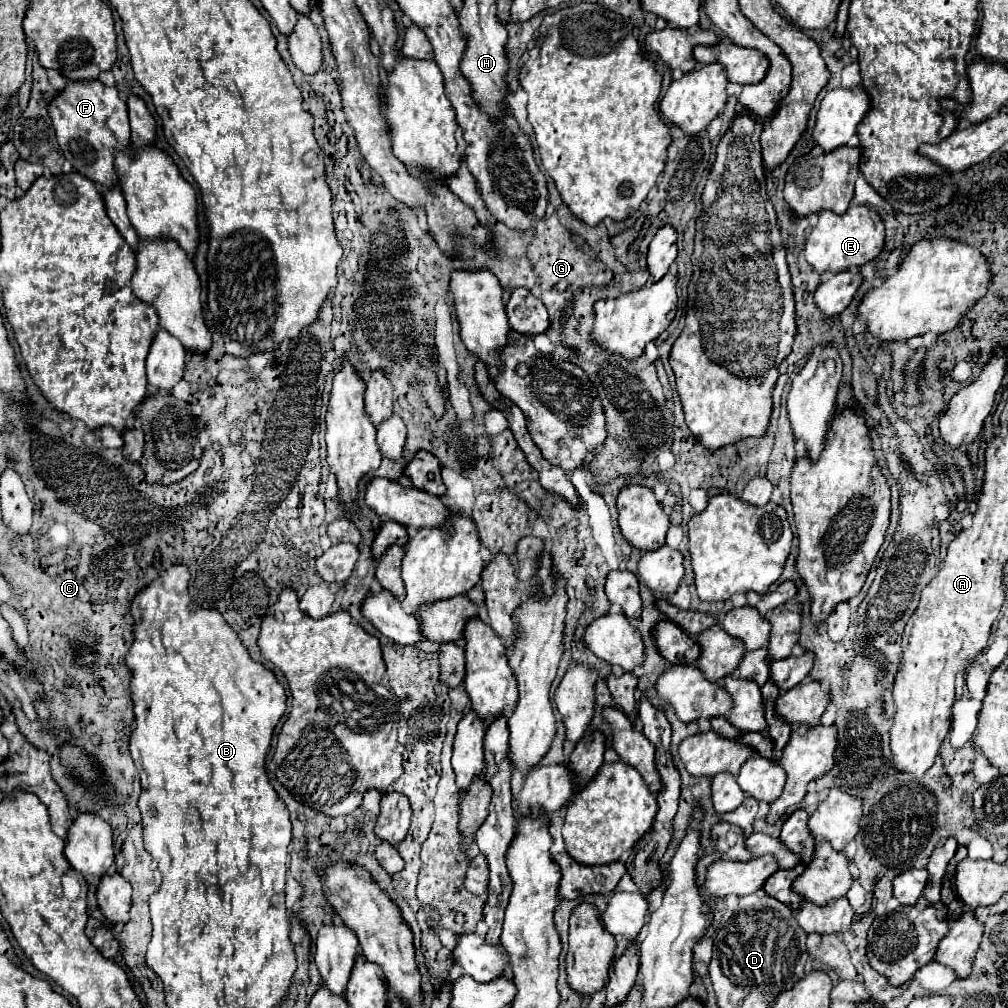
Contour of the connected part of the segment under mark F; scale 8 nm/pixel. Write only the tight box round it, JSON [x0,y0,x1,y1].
[47,79,129,189]

